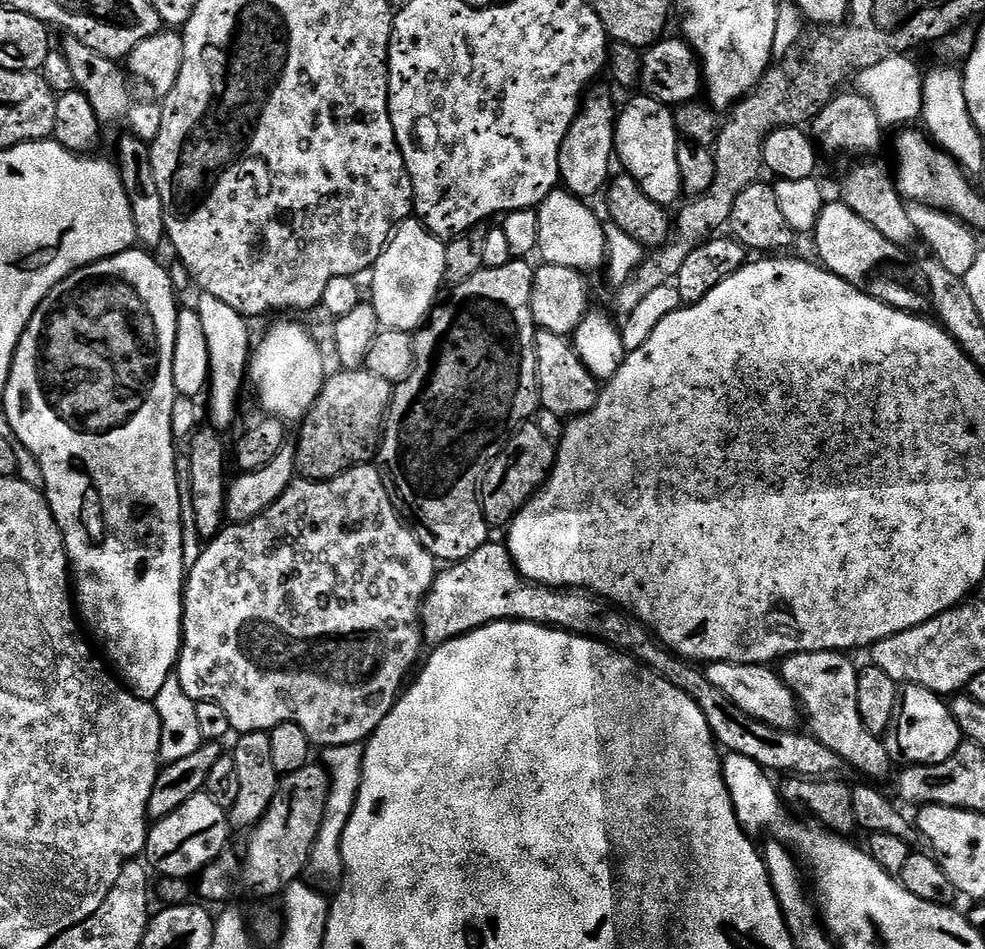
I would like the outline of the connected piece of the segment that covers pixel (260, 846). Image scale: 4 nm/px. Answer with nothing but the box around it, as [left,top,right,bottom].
[194,762,329,900]

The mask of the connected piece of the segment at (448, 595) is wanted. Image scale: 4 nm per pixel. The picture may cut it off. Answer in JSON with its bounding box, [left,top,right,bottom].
[420,543,842,778]

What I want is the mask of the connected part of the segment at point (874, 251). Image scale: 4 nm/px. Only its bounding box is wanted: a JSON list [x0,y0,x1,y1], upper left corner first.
[812,200,903,285]

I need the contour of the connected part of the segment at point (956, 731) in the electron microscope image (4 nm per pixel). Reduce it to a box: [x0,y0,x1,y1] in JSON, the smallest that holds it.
[886,684,962,765]

